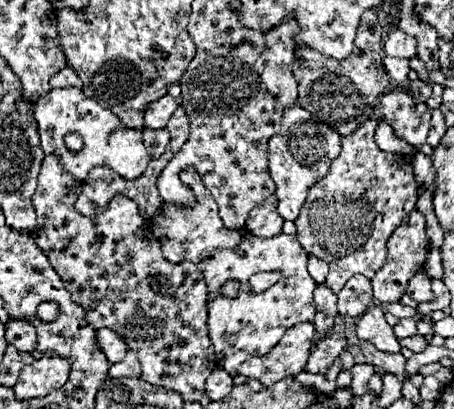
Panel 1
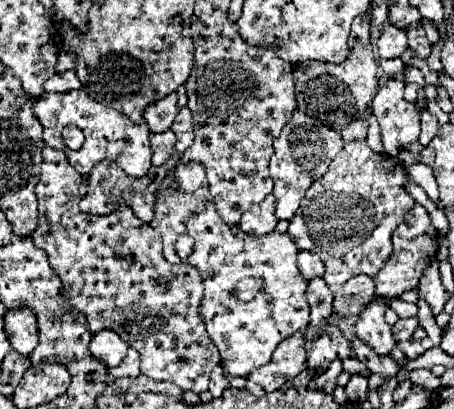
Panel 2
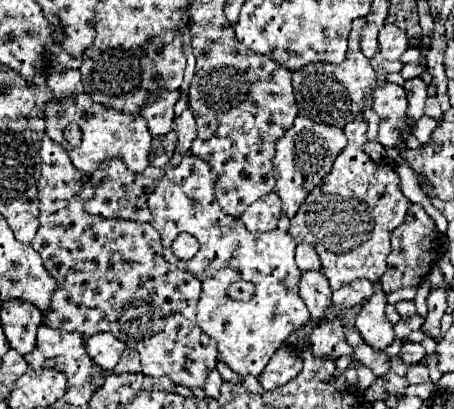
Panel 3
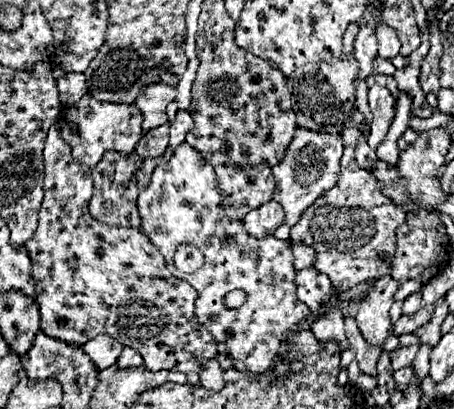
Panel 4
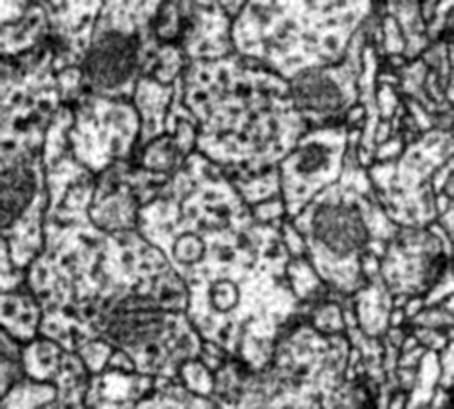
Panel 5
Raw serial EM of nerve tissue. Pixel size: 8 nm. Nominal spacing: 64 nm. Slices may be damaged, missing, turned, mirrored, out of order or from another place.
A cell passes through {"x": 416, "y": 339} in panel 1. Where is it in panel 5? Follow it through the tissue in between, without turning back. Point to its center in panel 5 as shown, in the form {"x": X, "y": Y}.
{"x": 410, "y": 359}

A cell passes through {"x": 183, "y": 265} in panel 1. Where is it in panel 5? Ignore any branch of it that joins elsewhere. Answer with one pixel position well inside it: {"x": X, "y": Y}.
{"x": 94, "y": 286}

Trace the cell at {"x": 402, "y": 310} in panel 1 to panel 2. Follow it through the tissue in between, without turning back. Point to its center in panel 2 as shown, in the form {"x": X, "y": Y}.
{"x": 405, "y": 310}

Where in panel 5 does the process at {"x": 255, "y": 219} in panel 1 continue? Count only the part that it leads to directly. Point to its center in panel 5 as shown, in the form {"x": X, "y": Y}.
{"x": 275, "y": 207}

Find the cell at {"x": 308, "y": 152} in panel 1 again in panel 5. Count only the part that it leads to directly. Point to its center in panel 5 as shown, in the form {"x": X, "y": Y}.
{"x": 319, "y": 158}

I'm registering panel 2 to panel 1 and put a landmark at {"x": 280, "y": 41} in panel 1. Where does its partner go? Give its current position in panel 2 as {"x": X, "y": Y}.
{"x": 279, "y": 46}

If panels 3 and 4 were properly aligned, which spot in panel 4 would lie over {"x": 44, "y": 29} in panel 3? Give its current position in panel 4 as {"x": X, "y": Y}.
{"x": 48, "y": 33}

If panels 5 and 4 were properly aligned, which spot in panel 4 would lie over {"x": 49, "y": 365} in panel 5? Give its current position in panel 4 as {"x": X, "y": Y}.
{"x": 50, "y": 368}

